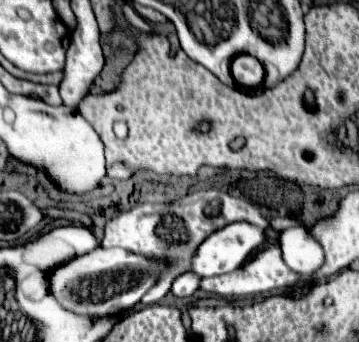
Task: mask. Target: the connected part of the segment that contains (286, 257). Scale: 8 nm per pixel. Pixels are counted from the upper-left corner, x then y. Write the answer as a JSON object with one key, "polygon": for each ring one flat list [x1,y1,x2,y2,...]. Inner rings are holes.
{"polygon":[[294,226,280,232,278,242,282,250,282,260,304,278,308,278,324,260,320,244,312,240,312,236,304,226]]}

